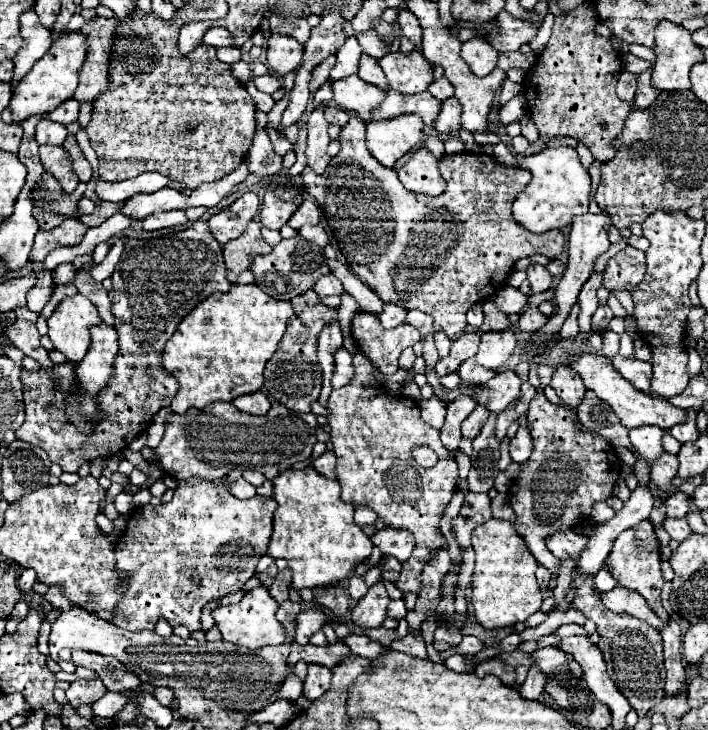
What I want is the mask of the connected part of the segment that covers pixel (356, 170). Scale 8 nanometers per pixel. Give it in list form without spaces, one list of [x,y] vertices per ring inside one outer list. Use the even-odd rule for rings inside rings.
[[[350,118],[341,129],[340,142],[342,148],[336,158],[330,160],[326,172],[316,180],[316,172],[312,168],[304,168],[304,188],[308,192],[320,192],[320,200],[330,202],[322,208],[328,228],[334,234],[334,240],[340,252],[346,258],[350,270],[368,284],[382,302],[392,302],[404,310],[420,310],[436,318],[436,332],[444,330],[450,340],[456,340],[466,330],[466,312],[470,306],[490,300],[504,284],[508,284],[508,276],[516,264],[516,260],[542,254],[550,260],[558,258],[564,252],[566,238],[560,230],[550,230],[544,234],[532,234],[512,218],[512,202],[516,194],[530,182],[530,174],[516,166],[500,164],[494,156],[488,154],[462,154],[446,155],[438,162],[442,177],[446,181],[446,192],[440,196],[420,196],[408,192],[392,168],[384,168],[366,148],[366,124],[360,118]],[[410,268],[432,270],[432,274],[408,274]]]

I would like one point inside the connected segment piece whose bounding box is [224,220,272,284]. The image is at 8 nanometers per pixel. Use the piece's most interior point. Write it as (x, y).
(238, 254)

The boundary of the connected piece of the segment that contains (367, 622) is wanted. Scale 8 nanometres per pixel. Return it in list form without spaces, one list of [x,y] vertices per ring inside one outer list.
[[[382,582],[374,584],[368,594],[358,600],[356,608],[352,610],[352,622],[362,628],[378,628],[386,620],[386,606],[390,598]]]

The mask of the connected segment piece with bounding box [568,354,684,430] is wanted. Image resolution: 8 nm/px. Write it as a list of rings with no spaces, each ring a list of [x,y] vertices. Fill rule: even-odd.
[[[584,354],[578,356],[576,360],[572,360],[568,364],[576,374],[580,374],[580,378],[584,380],[586,388],[596,392],[596,396],[604,402],[610,404],[610,408],[614,410],[614,414],[620,418],[620,424],[624,428],[638,428],[638,426],[658,426],[662,430],[672,428],[674,424],[680,424],[680,420],[684,420],[684,410],[672,406],[668,400],[662,398],[652,398],[636,388],[632,388],[632,384],[628,384],[628,380],[624,380],[608,362],[608,358],[604,356],[592,356],[592,354]]]

